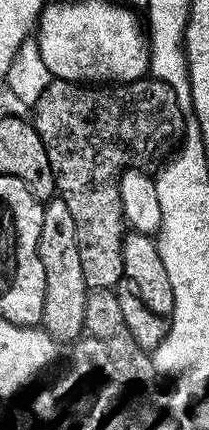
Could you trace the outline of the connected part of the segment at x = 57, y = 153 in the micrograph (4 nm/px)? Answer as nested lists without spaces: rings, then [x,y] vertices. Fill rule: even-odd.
[[[144,76],[138,82],[122,84],[84,84],[56,78],[47,85],[45,92],[41,92],[41,100],[35,102],[33,125],[48,152],[58,197],[69,204],[73,225],[77,227],[77,253],[81,255],[81,272],[88,291],[109,290],[118,287],[121,280],[125,219],[119,195],[121,166],[115,163],[115,145],[119,142],[123,122],[130,118],[144,120],[155,113],[156,107],[175,103],[175,94],[170,87],[150,76]]]

